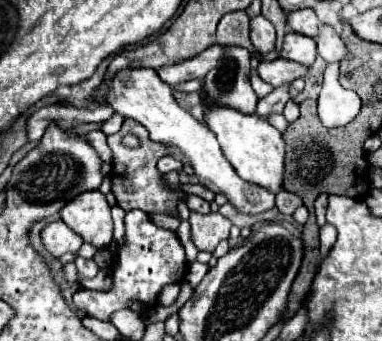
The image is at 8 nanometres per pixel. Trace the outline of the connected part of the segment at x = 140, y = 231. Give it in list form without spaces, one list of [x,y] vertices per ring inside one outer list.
[[[141,210],[127,212],[125,216],[125,242],[121,250],[117,252],[113,260],[113,274],[111,274],[111,288],[107,292],[97,292],[97,290],[79,290],[73,296],[75,308],[81,310],[83,314],[95,316],[99,320],[109,320],[109,316],[115,310],[123,310],[129,306],[129,302],[137,300],[145,308],[155,306],[157,296],[163,286],[167,284],[177,284],[185,276],[187,264],[185,264],[185,250],[181,246],[181,240],[175,232],[163,230],[155,226],[149,220],[149,214]]]

